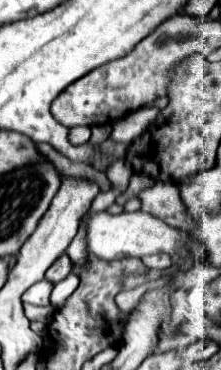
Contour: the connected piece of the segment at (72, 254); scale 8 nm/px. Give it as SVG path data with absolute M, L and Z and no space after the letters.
M87 213L82 218L82 221L79 226L79 232L77 232L77 236L73 238L73 242L69 244L69 248L67 248L67 254L69 254L69 258L71 258L71 262L75 264L75 266L83 266L85 262L87 262L87 243L85 240L86 236L86 226L85 222L85 216L87 216Z

